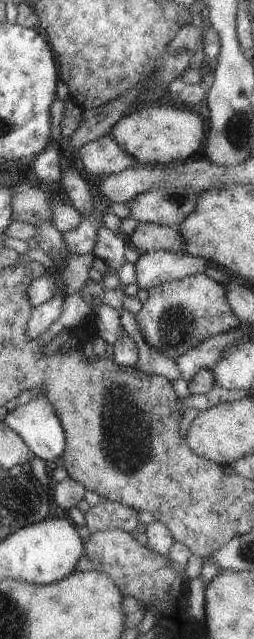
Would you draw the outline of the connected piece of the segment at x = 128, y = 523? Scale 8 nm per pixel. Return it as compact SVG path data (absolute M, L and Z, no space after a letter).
M101 499L85 512L85 528L90 533L111 528L134 535L139 524L137 513L119 502Z

